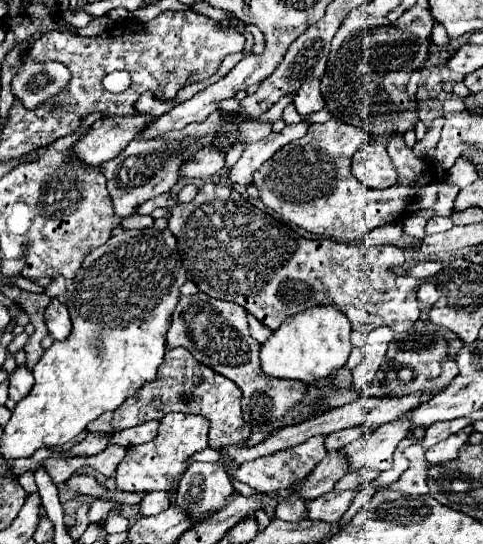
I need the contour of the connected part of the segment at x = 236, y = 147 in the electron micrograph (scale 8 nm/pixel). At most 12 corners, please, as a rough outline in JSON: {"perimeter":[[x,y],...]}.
{"perimeter":[[234,144],[226,151],[225,178],[241,157],[246,144]]}

